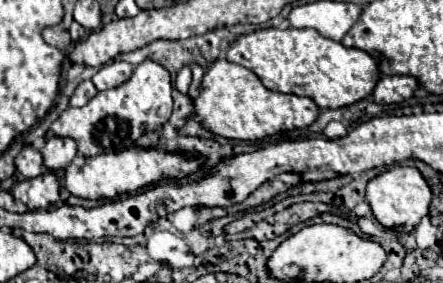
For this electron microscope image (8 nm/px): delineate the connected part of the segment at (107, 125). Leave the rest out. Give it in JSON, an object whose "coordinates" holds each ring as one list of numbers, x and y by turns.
{"coordinates":[[147,58,135,66,131,78,121,86,99,92,81,108,65,108,65,112,53,122,51,130,47,132,47,138,73,138,79,146,79,154,83,156,123,152,127,148,133,148,139,136,159,130,169,120,171,112,171,74,155,60]]}

